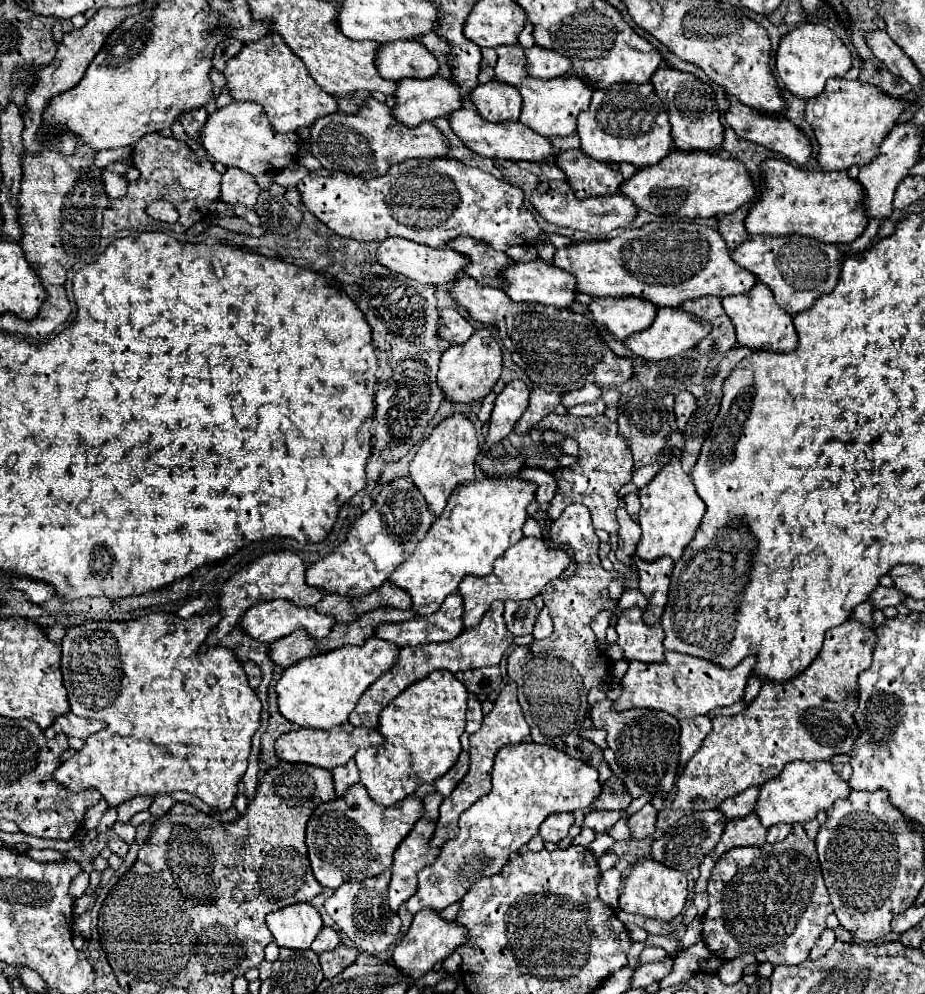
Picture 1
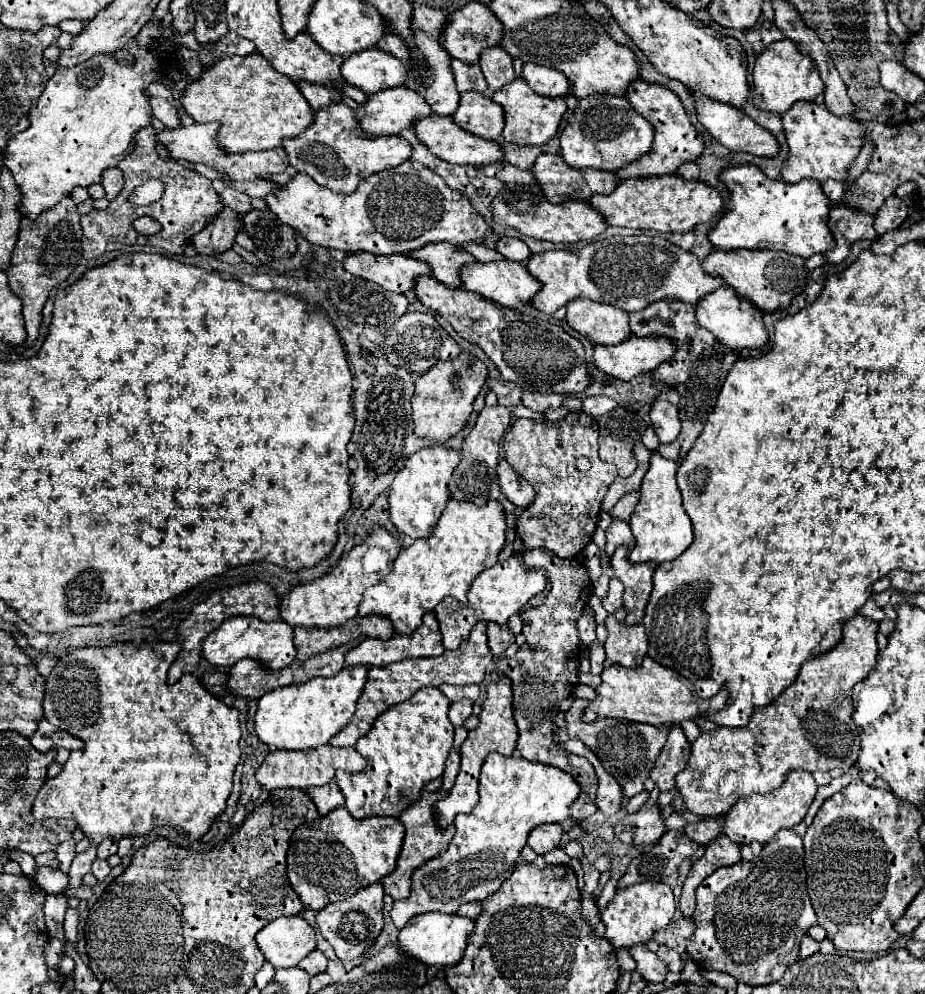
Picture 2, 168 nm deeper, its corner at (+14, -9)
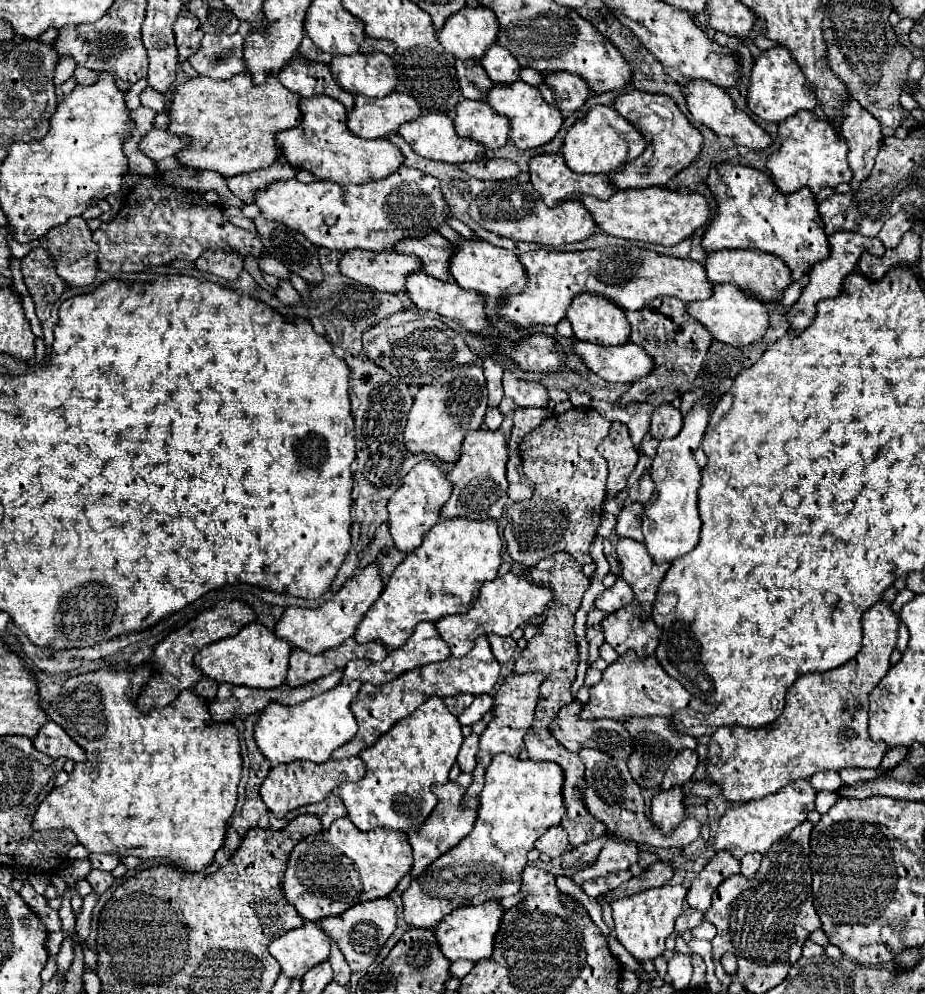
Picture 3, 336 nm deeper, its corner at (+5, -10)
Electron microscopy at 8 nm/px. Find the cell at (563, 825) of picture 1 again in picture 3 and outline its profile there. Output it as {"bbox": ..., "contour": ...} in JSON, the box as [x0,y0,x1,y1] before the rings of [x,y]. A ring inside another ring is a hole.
{"bbox":[535,825,569,857],"contour":[[[555,825],[551,829],[547,829],[537,841],[535,841],[535,849],[539,849],[541,853],[549,855],[549,857],[559,857],[567,851],[569,841],[567,841],[567,831],[563,831],[563,827]]]}

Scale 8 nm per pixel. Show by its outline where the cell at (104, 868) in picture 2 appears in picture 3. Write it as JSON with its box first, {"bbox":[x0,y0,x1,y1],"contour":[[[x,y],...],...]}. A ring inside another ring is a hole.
{"bbox":[85,869,115,893],"contour":[[[93,869],[85,879],[91,883],[93,891],[97,891],[97,893],[105,893],[111,887],[111,883],[115,881],[115,877],[111,873],[99,871],[99,869]]]}

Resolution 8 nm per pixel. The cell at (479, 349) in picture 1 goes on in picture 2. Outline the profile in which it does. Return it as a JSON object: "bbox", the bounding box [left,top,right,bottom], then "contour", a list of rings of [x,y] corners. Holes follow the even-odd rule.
{"bbox":[412,352,488,444],"contour":[[[462,352],[450,362],[436,362],[424,376],[416,380],[416,390],[412,396],[412,422],[414,436],[444,444],[454,434],[458,434],[472,414],[472,404],[482,386],[486,384],[488,372],[486,364],[474,358],[470,352]]]}

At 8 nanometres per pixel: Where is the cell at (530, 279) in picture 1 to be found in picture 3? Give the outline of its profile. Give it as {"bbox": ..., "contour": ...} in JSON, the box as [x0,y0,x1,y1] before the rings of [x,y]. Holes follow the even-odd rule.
{"bbox":[449,239,529,299],"contour":[[[463,239],[459,245],[455,245],[455,255],[451,257],[449,273],[453,275],[457,285],[463,285],[463,289],[471,289],[481,295],[489,295],[489,297],[497,297],[497,299],[507,299],[511,295],[519,295],[529,283],[525,267],[517,259],[517,255],[507,249],[495,247],[487,241]]]}

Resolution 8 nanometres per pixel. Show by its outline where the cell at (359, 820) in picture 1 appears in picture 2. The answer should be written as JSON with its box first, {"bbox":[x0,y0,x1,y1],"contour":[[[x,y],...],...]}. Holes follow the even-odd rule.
{"bbox":[286,808,404,912],"contour":[[[346,808],[332,810],[326,818],[300,824],[286,856],[286,872],[300,902],[318,912],[326,904],[350,898],[356,890],[380,882],[394,872],[404,840],[404,826],[392,816],[356,820]]]}

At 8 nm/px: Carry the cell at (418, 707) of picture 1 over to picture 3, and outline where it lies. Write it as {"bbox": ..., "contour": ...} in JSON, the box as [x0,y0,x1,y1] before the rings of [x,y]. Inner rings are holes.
{"bbox":[335,697,463,833],"contour":[[[427,697],[415,713],[397,721],[377,743],[359,753],[365,763],[365,777],[357,783],[343,783],[335,789],[343,799],[353,825],[361,831],[389,827],[403,833],[411,825],[421,825],[437,805],[431,785],[449,781],[447,775],[461,743],[463,733],[457,717],[449,713],[441,697]]]}

